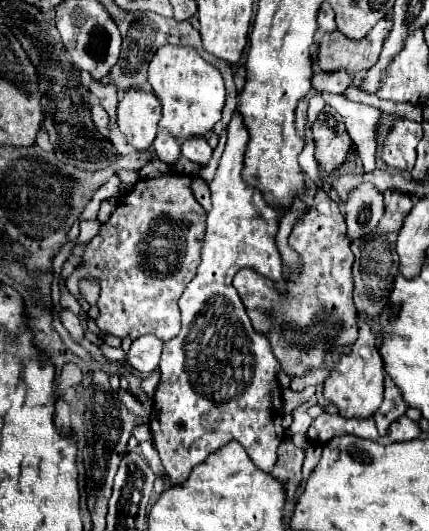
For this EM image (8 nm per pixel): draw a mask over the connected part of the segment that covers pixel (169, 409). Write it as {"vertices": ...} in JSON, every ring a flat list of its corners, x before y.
{"vertices":[[235,112,227,128,225,152,221,156,217,174,209,184,213,208,207,214,207,232,203,240,201,264,197,268,197,276,193,278,193,282,189,282,183,296,179,298,183,326,177,338,163,344,163,354,159,364,161,382,153,396,149,426,153,434,153,444,161,456,161,462,165,466,171,484,185,482,197,464,201,464,211,452,223,448,229,440,237,440,261,470,271,472,277,462,277,446,283,442,285,436,285,430,281,426,283,398,281,398,281,386,277,382,279,364,271,352,271,344,265,338,265,334,253,330,251,320,243,304,239,304,241,300,235,288,231,286,231,280,239,270,251,268,261,276,273,280,275,290,281,296,285,296,287,292,281,274,281,256,275,246,275,234,279,228,281,212,265,204,263,196,241,180,241,164,247,140,249,134,243,126,239,112]]}

